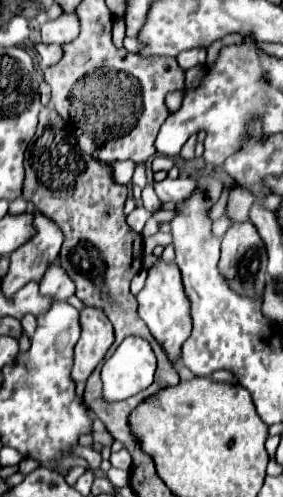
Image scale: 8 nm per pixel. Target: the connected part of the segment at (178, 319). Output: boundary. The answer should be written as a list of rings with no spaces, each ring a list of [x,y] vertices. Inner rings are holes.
[[[158,258],[156,264],[152,264],[150,268],[146,268],[148,272],[148,280],[146,286],[140,290],[138,294],[138,314],[140,318],[148,324],[150,332],[156,336],[156,340],[166,348],[168,356],[172,360],[180,358],[180,348],[186,340],[186,336],[190,336],[190,304],[186,300],[186,294],[182,294],[182,280],[180,280],[180,268],[176,266],[176,262],[164,262],[162,258]]]

